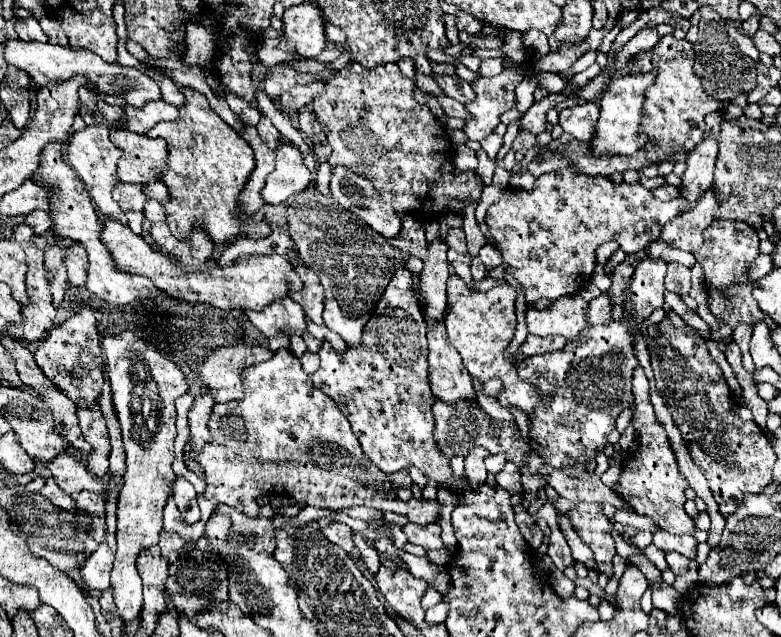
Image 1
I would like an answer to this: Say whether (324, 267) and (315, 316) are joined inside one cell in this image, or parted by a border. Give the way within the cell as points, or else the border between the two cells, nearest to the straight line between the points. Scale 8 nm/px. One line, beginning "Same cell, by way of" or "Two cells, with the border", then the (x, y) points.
Two cells, with the border (296, 252), (311, 268), (311, 271), (318, 275), (320, 284), (324, 289), (325, 308), (323, 311), (323, 325)

